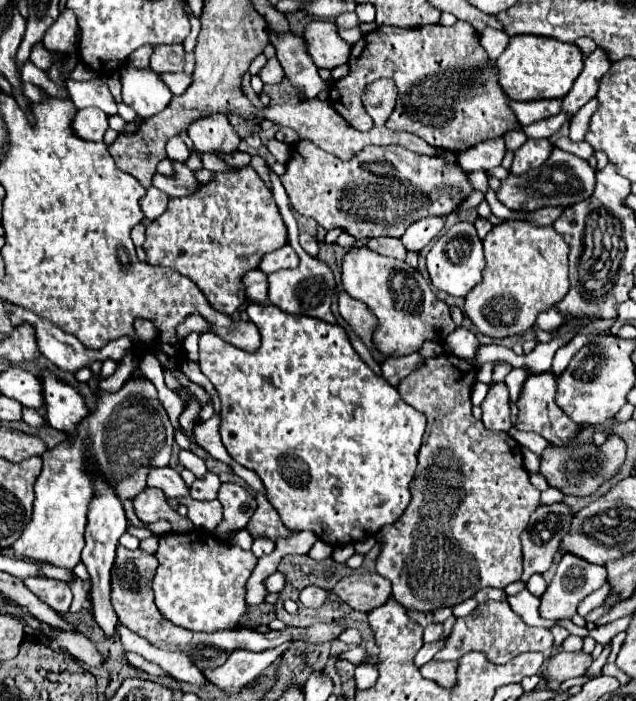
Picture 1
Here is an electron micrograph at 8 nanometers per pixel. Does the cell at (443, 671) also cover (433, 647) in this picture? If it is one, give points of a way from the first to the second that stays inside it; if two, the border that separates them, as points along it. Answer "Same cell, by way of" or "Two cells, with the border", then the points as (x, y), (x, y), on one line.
Two cells, with the border (419, 667), (422, 667), (424, 664), (427, 664), (428, 662), (430, 662), (430, 660), (434, 659)

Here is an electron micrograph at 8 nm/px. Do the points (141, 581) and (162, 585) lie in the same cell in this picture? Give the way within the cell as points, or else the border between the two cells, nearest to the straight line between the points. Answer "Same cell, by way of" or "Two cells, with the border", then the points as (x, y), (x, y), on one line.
Two cells, with the border (155, 554), (159, 565), (157, 565), (156, 575), (152, 580), (152, 590), (157, 609), (174, 626), (192, 631)

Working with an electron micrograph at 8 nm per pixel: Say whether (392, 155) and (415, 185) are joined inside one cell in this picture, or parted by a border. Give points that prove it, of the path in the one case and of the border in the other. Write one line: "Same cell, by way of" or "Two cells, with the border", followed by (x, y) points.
Same cell, by way of (416, 183)

